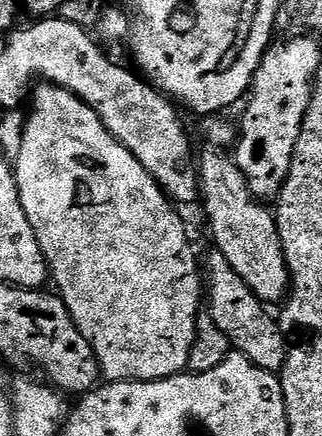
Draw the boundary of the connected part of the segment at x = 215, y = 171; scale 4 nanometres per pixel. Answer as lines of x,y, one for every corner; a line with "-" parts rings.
211,150
197,160
197,179
201,189
201,204
211,223
214,247
225,258
238,276
251,287
251,291
264,302
282,301
291,286
287,262
279,241
272,209
249,190
247,179
226,151

